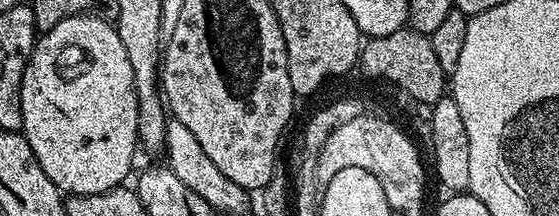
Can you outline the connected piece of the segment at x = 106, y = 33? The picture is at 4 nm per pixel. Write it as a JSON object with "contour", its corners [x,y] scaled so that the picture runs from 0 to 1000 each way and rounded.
{"contour":[[[129,74],[72,153],[41,324],[38,486],[43,639],[70,769],[77,769],[77,806],[84,806],[113,898],[177,898],[215,870],[229,838],[224,829],[238,778],[238,718],[249,690],[245,440],[227,231],[220,231],[220,194],[197,97],[179,93],[175,74]]]}

